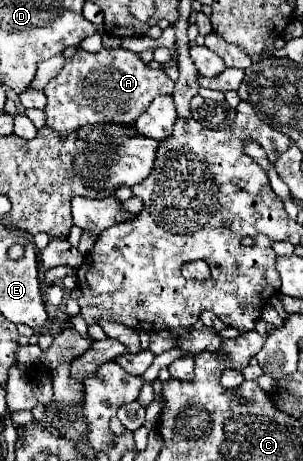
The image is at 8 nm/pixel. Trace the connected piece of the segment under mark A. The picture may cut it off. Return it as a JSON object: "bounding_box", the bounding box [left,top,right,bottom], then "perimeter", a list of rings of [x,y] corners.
{"bounding_box":[44,48,174,136],"perimeter":[[[78,48],[76,54],[66,60],[60,74],[54,76],[44,88],[48,98],[44,108],[46,124],[62,136],[76,132],[84,124],[130,124],[146,112],[156,96],[172,94],[172,90],[174,82],[164,72],[150,70],[140,56],[130,50],[102,48],[98,54],[90,54]]]}

